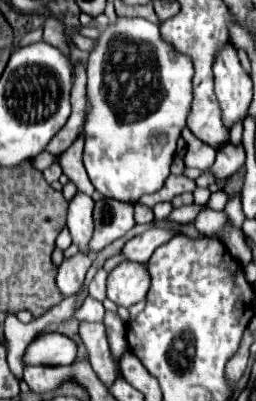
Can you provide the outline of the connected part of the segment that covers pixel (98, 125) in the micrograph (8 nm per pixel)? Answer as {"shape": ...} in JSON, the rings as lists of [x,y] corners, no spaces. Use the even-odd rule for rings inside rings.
{"shape":[[[118,17],[96,39],[86,73],[90,111],[84,123],[84,167],[104,197],[136,203],[142,195],[158,191],[170,175],[176,141],[192,105],[192,61],[160,39],[156,23]]]}

